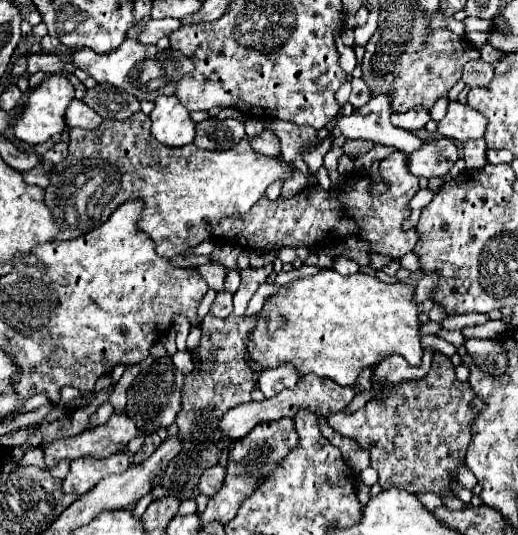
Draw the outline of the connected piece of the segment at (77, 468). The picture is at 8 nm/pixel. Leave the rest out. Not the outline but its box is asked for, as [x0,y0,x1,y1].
[62,452,130,494]

